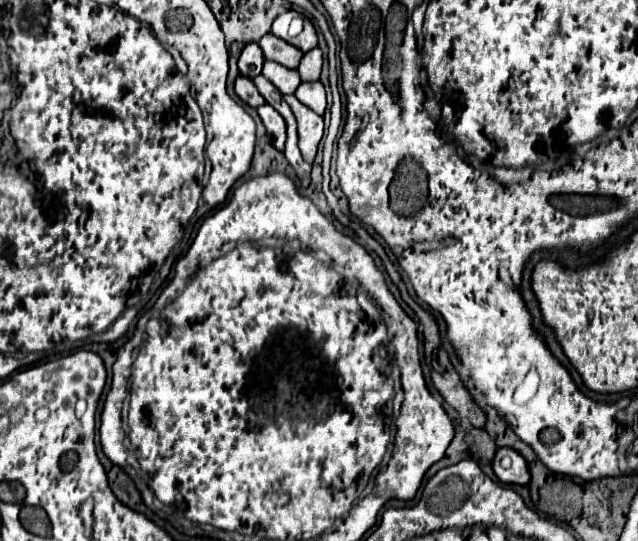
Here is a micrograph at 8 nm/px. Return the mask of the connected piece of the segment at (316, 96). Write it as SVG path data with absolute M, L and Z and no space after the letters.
M321 81L301 83L295 91L295 97L303 105L307 105L311 111L315 111L317 115L323 115L323 111L325 111L325 87L321 85Z

